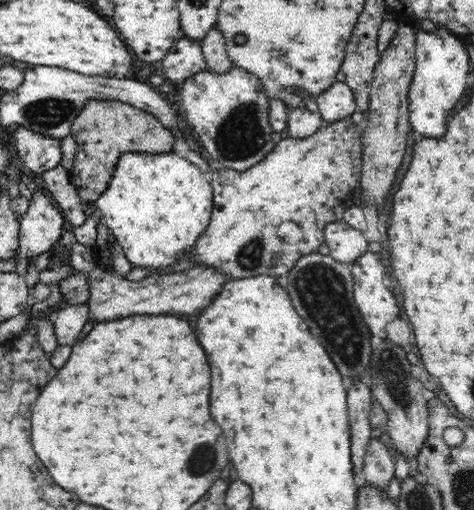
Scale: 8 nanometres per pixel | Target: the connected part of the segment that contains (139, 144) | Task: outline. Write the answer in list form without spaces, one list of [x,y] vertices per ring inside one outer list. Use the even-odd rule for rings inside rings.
[[[88,99],[74,119],[70,135],[77,144],[70,181],[83,202],[95,205],[97,198],[107,189],[119,156],[125,152],[161,153],[172,150],[175,141],[156,117],[132,105],[112,99]]]

